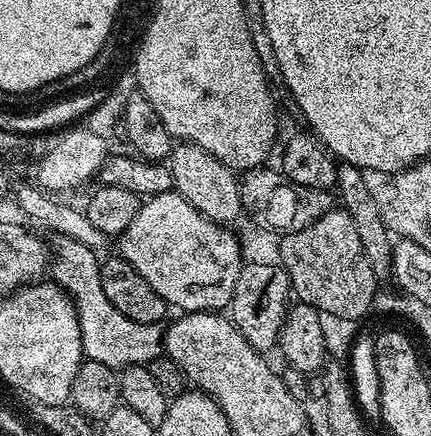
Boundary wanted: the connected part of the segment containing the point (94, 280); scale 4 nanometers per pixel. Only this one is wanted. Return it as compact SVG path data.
M53 235L48 245L52 251L53 281L61 286L71 298L80 320L82 353L91 362L108 364L113 370L121 371L127 366L146 366L164 350L164 330L161 325L140 324L128 320L122 312L112 308L112 300L104 296L104 284L100 284L102 262L91 246L72 240L72 236Z

